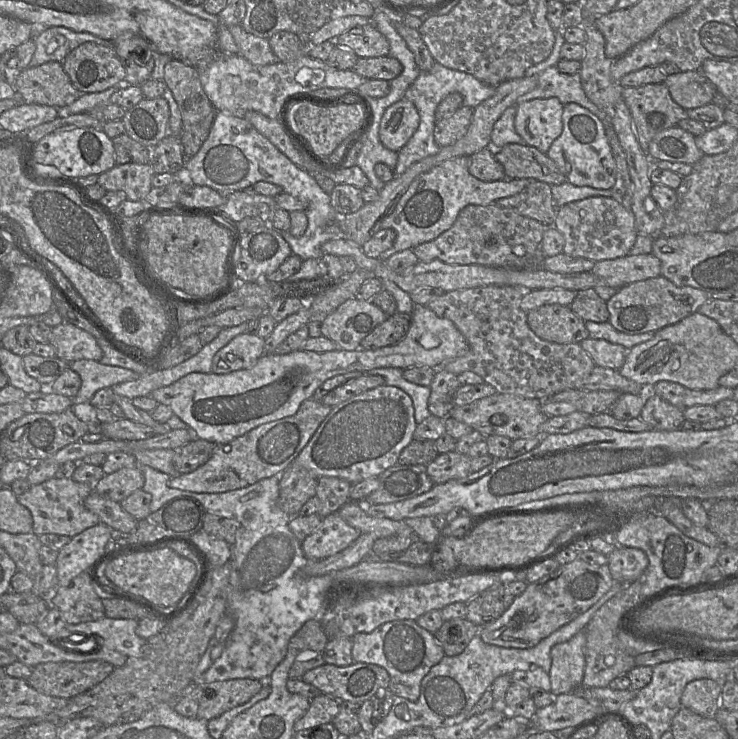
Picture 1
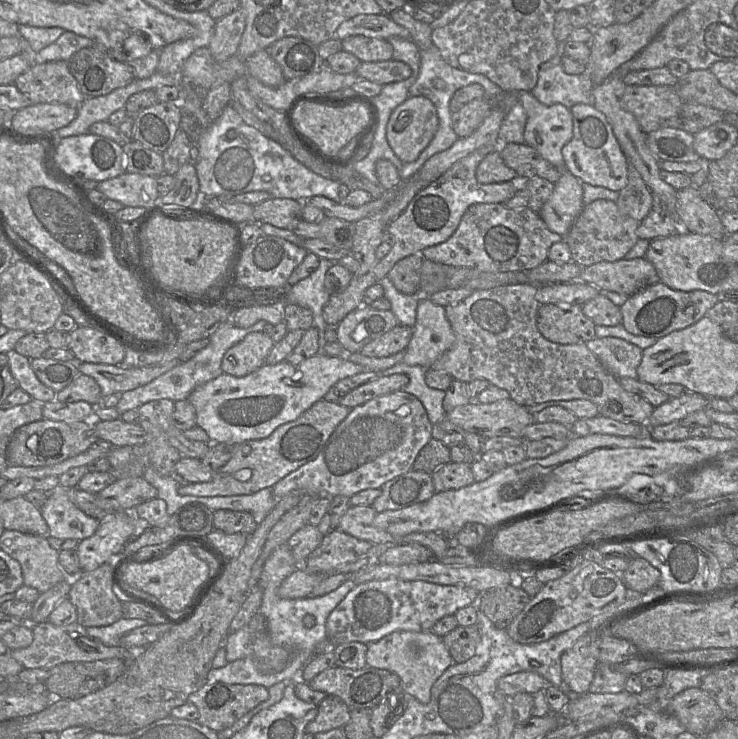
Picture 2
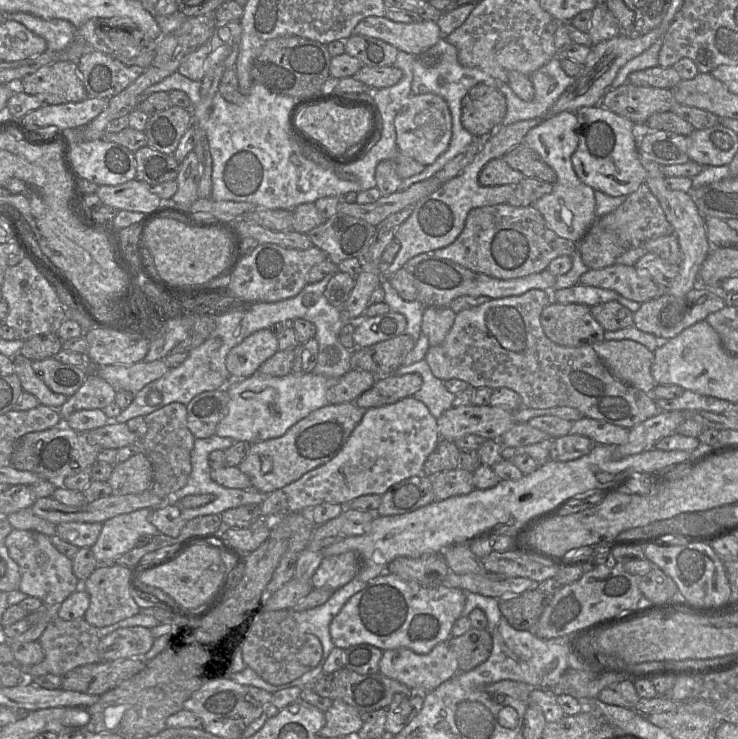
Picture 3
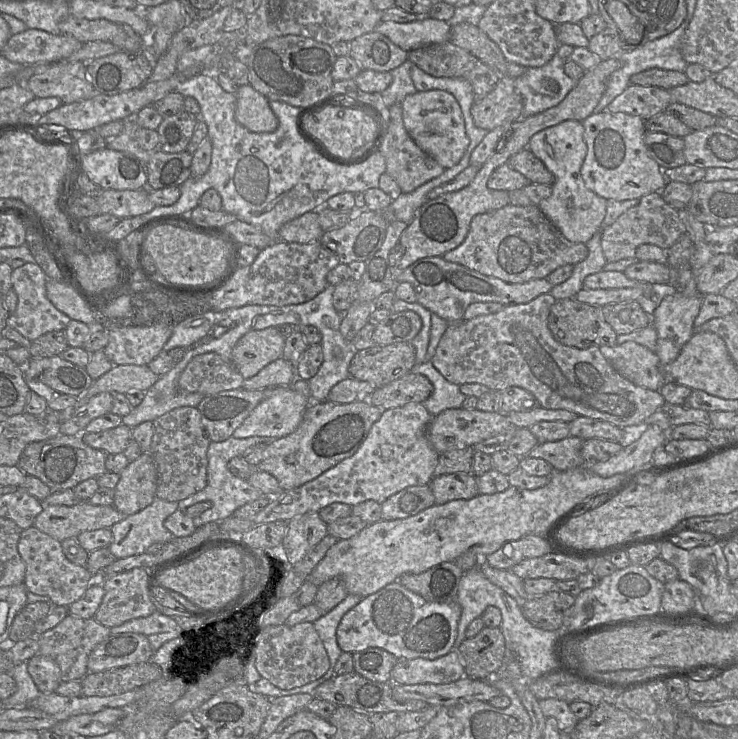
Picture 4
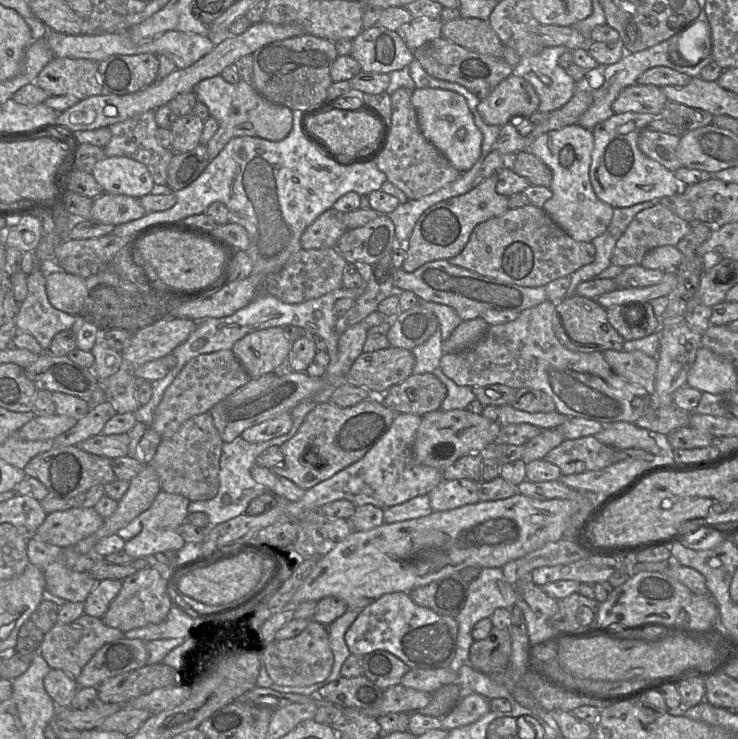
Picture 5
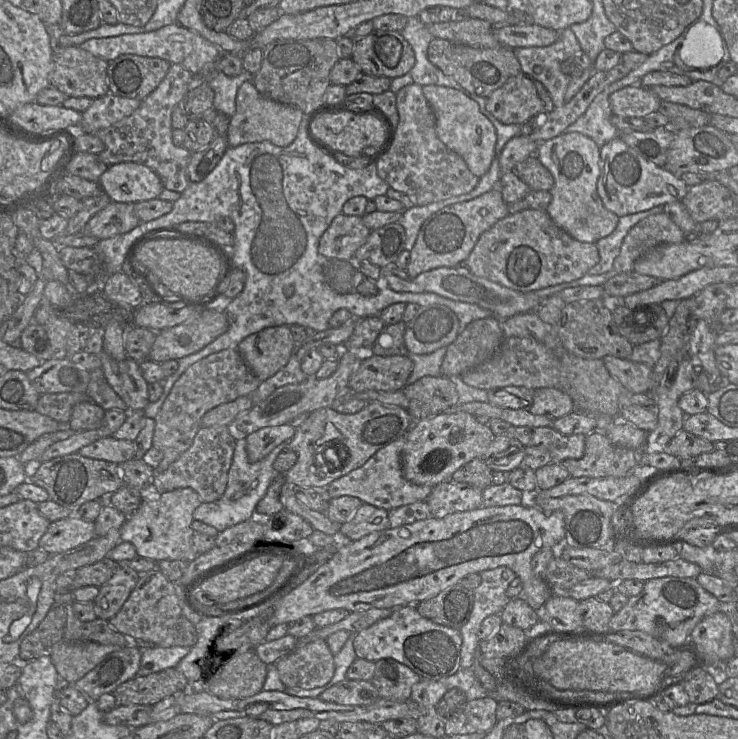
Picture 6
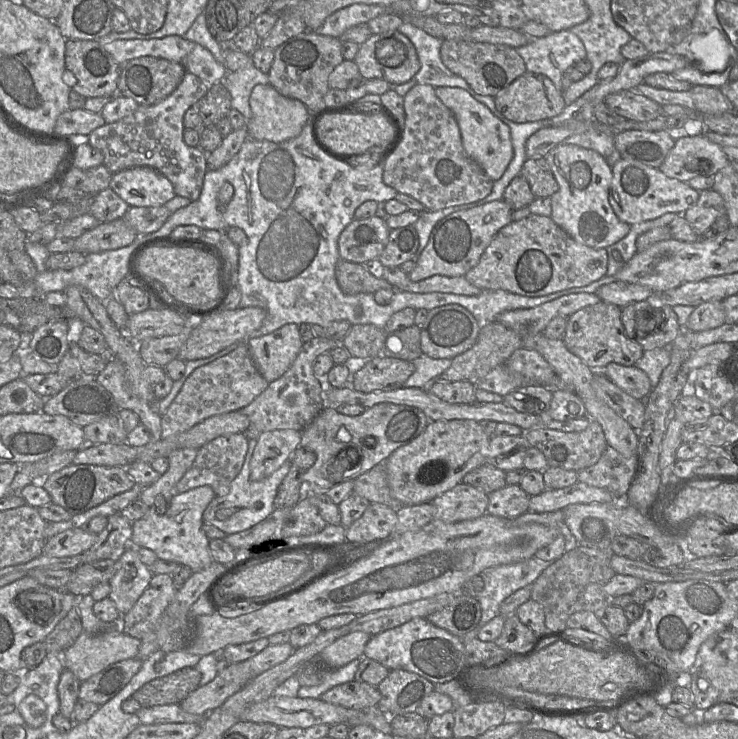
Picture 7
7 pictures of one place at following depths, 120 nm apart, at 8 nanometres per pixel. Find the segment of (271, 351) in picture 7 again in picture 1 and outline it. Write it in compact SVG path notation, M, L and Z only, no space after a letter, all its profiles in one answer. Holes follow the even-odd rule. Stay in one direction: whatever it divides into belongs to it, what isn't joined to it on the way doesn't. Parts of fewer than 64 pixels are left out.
M246 332L234 337L213 357L211 372L228 374L251 368L265 354L265 339Z

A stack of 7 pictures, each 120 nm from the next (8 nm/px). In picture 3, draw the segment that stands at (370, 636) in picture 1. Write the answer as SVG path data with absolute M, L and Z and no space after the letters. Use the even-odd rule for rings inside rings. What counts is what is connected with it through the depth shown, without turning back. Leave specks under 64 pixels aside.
M447 642L437 644L428 654L417 654L406 648L383 651L379 669L383 675L422 693L435 690L459 672L457 657Z

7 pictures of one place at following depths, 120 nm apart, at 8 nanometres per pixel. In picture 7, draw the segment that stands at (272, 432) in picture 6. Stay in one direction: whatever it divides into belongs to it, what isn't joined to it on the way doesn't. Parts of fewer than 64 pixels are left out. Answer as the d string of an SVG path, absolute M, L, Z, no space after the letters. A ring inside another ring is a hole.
M279 429L261 432L251 461L250 478L263 480L279 469L301 443L301 431Z

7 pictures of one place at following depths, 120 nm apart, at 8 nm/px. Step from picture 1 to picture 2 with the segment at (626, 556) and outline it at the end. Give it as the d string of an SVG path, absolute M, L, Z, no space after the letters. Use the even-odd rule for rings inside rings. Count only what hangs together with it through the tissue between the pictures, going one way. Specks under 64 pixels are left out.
M635 556L629 559L622 580L633 593L645 593L659 583L660 572L646 559Z

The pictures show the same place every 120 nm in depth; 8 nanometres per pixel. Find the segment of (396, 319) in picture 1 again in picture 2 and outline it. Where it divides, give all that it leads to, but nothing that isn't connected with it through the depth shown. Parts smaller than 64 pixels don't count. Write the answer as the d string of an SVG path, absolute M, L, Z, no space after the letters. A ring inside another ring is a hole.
M398 324L366 344L359 353L371 358L384 358L403 352L413 335L413 328Z

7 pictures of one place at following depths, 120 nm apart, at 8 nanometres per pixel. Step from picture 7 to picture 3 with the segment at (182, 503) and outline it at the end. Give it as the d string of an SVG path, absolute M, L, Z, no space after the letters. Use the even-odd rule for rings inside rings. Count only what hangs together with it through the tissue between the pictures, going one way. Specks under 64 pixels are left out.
M151 508L120 514L106 520L96 543L90 547L99 564L114 560L134 548L141 537L160 533L151 522Z

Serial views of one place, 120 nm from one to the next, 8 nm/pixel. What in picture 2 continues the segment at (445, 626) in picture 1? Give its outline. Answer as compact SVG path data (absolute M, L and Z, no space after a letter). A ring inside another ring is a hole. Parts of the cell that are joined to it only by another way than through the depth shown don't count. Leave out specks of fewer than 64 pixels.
M478 625L457 626L442 637L443 642L455 663L463 663L475 654L481 635Z

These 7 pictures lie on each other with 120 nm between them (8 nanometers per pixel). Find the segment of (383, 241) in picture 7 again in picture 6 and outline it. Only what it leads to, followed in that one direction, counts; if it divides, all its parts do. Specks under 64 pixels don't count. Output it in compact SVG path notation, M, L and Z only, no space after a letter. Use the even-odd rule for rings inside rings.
M341 213L320 238L318 251L326 258L350 260L366 242L370 232L361 216Z

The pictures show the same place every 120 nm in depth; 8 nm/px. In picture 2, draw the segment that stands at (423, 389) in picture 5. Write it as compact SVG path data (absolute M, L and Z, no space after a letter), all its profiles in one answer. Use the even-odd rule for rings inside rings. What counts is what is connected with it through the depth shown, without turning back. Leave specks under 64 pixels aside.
M394 374L371 380L353 389L338 400L340 405L350 409L374 398L400 391L409 382L405 374Z

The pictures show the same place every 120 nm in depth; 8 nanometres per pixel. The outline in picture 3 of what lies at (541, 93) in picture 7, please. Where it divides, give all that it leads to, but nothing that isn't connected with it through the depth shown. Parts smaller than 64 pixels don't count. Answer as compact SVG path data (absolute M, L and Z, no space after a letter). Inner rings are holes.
M498 88L462 107L462 126L474 137L488 137L502 125L507 104Z

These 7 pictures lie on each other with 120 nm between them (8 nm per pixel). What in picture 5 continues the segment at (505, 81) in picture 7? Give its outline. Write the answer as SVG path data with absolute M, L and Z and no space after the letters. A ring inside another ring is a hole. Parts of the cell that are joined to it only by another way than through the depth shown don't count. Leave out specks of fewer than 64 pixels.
M444 37L426 42L413 50L413 56L430 76L460 84L480 100L488 97L501 81L514 72L514 68L503 57L493 57L474 52Z

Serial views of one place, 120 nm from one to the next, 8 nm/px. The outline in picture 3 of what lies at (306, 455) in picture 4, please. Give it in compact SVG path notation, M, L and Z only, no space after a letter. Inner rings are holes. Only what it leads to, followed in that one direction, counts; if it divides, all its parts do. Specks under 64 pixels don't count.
M354 402L327 403L294 424L283 436L250 444L247 456L237 467L249 477L252 489L270 494L334 458L364 413L365 409Z

